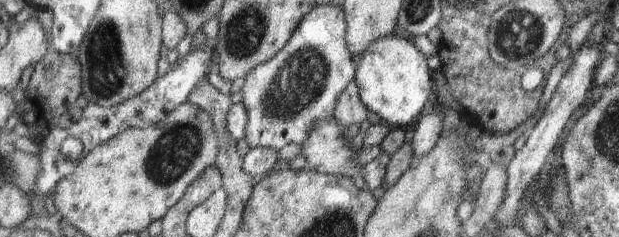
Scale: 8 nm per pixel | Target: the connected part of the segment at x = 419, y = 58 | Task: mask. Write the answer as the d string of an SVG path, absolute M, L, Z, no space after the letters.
M392 36L372 43L358 63L355 83L362 104L376 113L389 129L411 129L429 101L434 76L427 59L406 39Z

